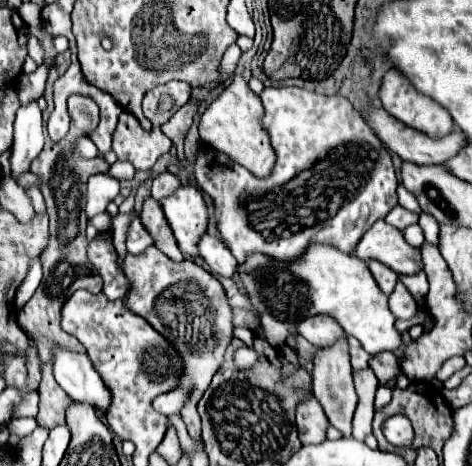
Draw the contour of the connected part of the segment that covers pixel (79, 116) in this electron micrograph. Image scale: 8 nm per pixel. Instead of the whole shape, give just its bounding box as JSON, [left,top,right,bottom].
[18,99,110,429]

